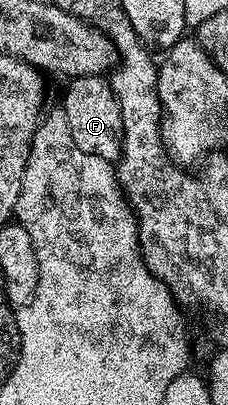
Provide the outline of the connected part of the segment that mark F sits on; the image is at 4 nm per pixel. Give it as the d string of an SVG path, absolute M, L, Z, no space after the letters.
M76 76L68 84L71 85L63 96L61 111L69 122L73 142L77 142L85 154L118 161L118 156L125 152L125 121L110 83L103 76Z

